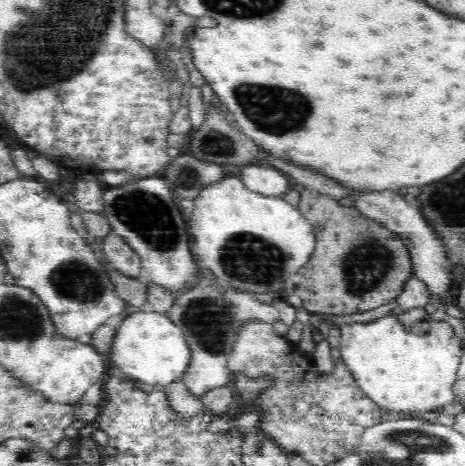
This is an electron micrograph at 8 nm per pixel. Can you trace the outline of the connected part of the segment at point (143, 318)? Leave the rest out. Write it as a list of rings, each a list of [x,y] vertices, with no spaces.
[[[148,307],[128,311],[120,320],[111,339],[111,348],[104,358],[108,368],[117,368],[134,382],[148,388],[171,384],[175,378],[183,375],[191,357],[180,328],[168,316]]]

